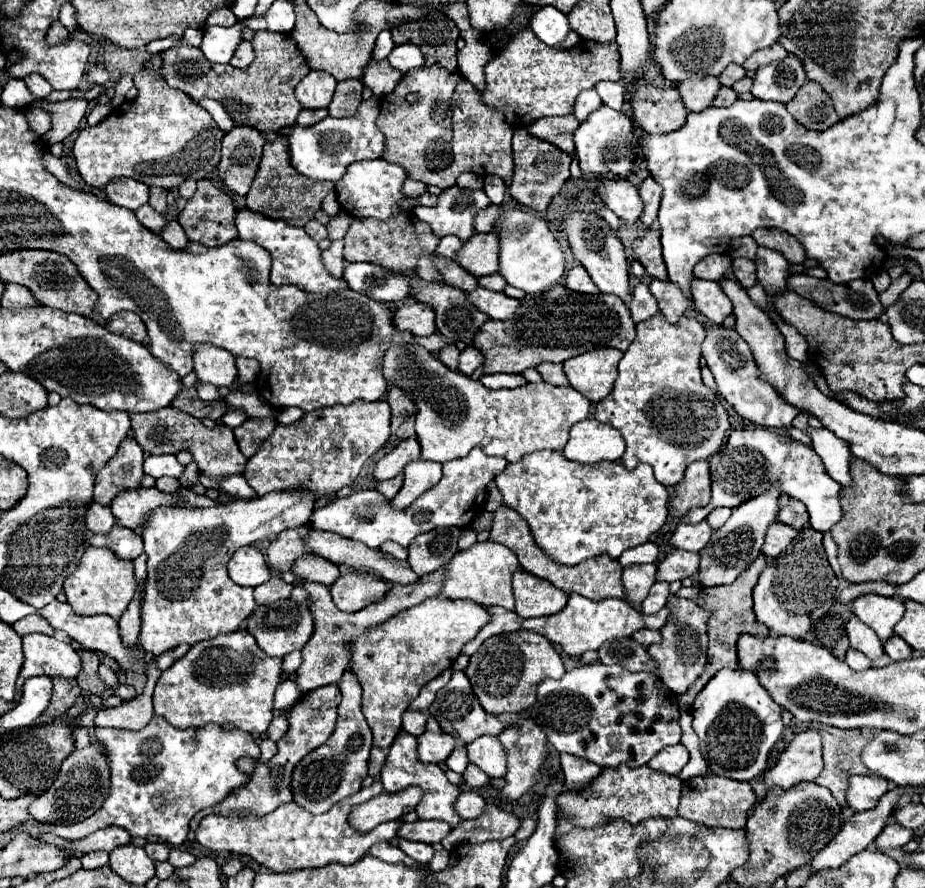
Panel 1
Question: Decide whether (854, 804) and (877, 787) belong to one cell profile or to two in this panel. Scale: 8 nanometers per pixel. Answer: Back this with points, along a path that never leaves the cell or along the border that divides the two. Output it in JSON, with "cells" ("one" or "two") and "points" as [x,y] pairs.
{"cells":"one","points":[[860,798]]}

